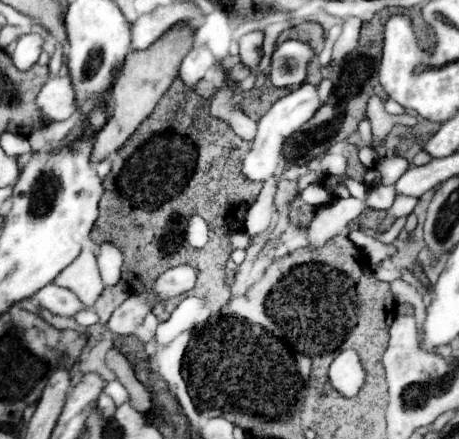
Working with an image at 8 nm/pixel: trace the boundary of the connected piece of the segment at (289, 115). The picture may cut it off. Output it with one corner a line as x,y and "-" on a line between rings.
304,83
300,89
292,91
290,95
278,99
270,111
258,121
258,133
256,137
248,143
250,145
250,151
246,153
244,157
244,163
242,163
242,173
246,179
250,181
266,181
266,173
270,173
272,177
272,171
276,169
278,161
282,155
278,155
282,151
282,143
286,137
290,137
294,131
300,129
300,125
304,125
312,115
314,111
324,105
326,99
322,99
318,95
318,85
310,85
310,83

